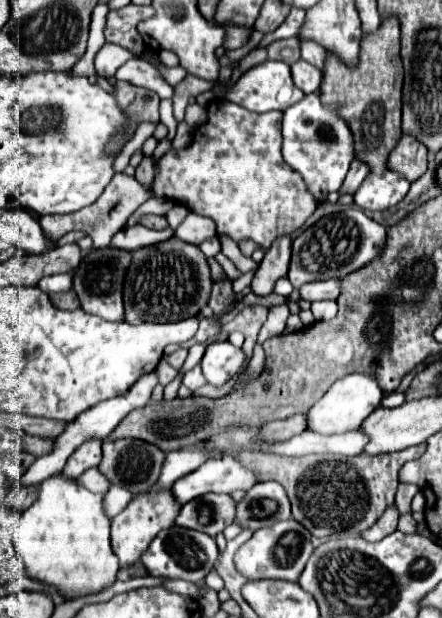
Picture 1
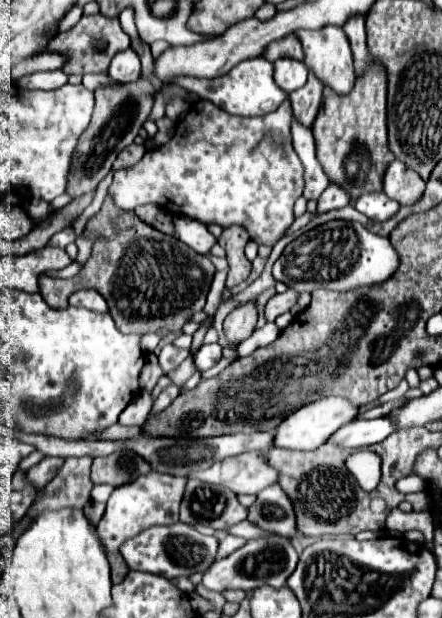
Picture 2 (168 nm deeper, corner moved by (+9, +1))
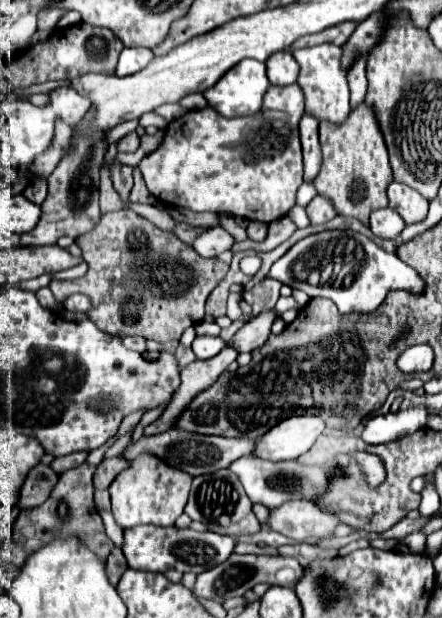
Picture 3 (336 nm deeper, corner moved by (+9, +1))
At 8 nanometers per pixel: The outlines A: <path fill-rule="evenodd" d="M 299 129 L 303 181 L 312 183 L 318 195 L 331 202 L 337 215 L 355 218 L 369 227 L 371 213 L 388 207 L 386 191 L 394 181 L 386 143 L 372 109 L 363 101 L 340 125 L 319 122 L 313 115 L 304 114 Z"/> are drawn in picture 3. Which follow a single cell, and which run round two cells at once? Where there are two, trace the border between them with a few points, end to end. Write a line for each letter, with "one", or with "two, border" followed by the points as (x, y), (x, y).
A: two, border (320, 122), (317, 125), (317, 136), (321, 149), (321, 164), (312, 183)

